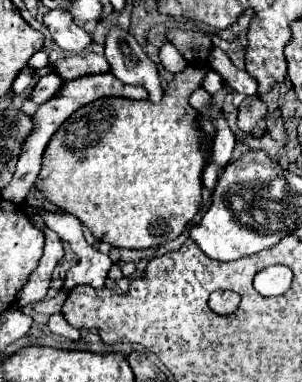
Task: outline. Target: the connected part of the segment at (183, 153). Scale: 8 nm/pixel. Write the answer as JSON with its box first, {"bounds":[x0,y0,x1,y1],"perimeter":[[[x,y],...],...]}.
{"bounds":[36,65,206,249],"perimeter":[[[188,65],[168,83],[160,103],[110,97],[94,101],[70,115],[44,151],[42,169],[36,179],[36,187],[42,191],[44,199],[58,209],[76,215],[98,241],[104,241],[110,247],[148,249],[176,239],[200,207],[206,155],[202,155],[200,149],[202,135],[194,123],[196,113],[188,99],[194,89],[202,85],[206,73],[206,67]]]}

